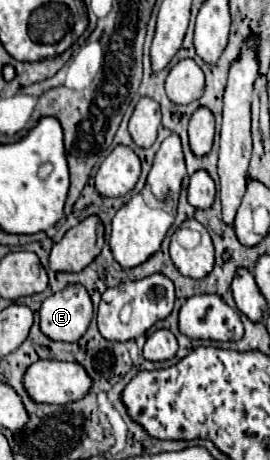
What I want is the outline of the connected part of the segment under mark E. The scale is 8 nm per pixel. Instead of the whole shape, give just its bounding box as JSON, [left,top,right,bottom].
[39,284,93,342]

